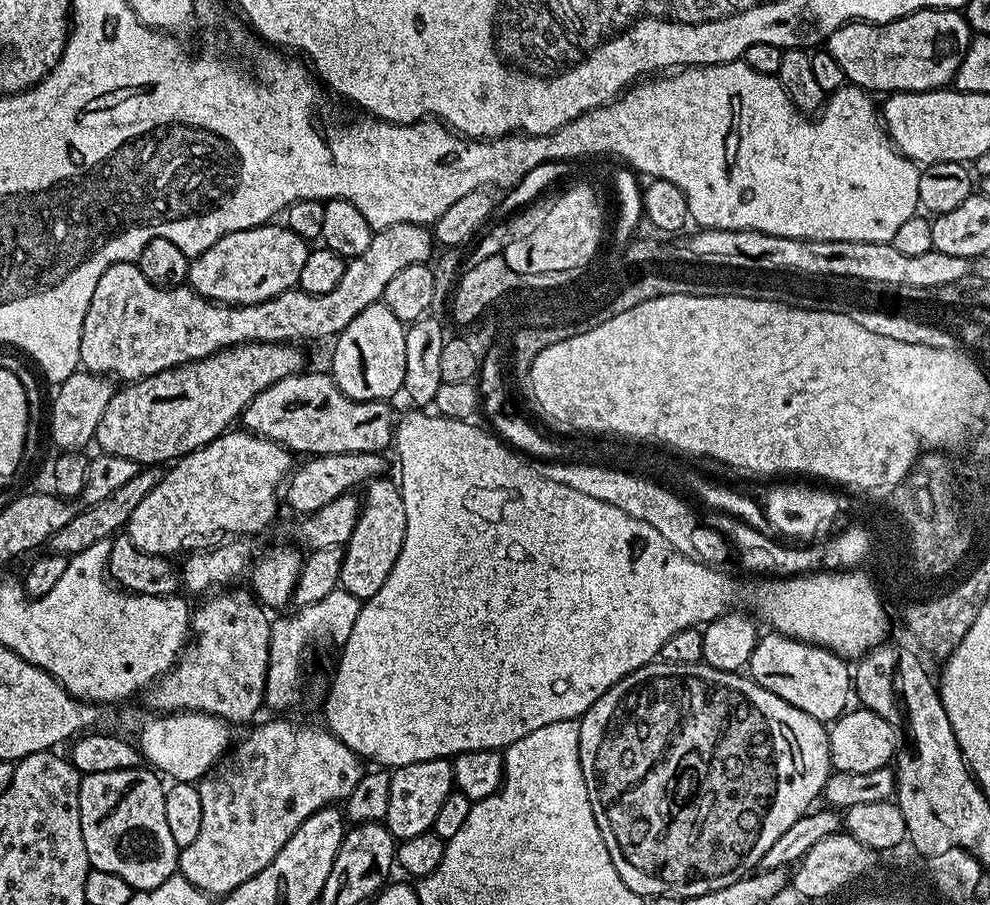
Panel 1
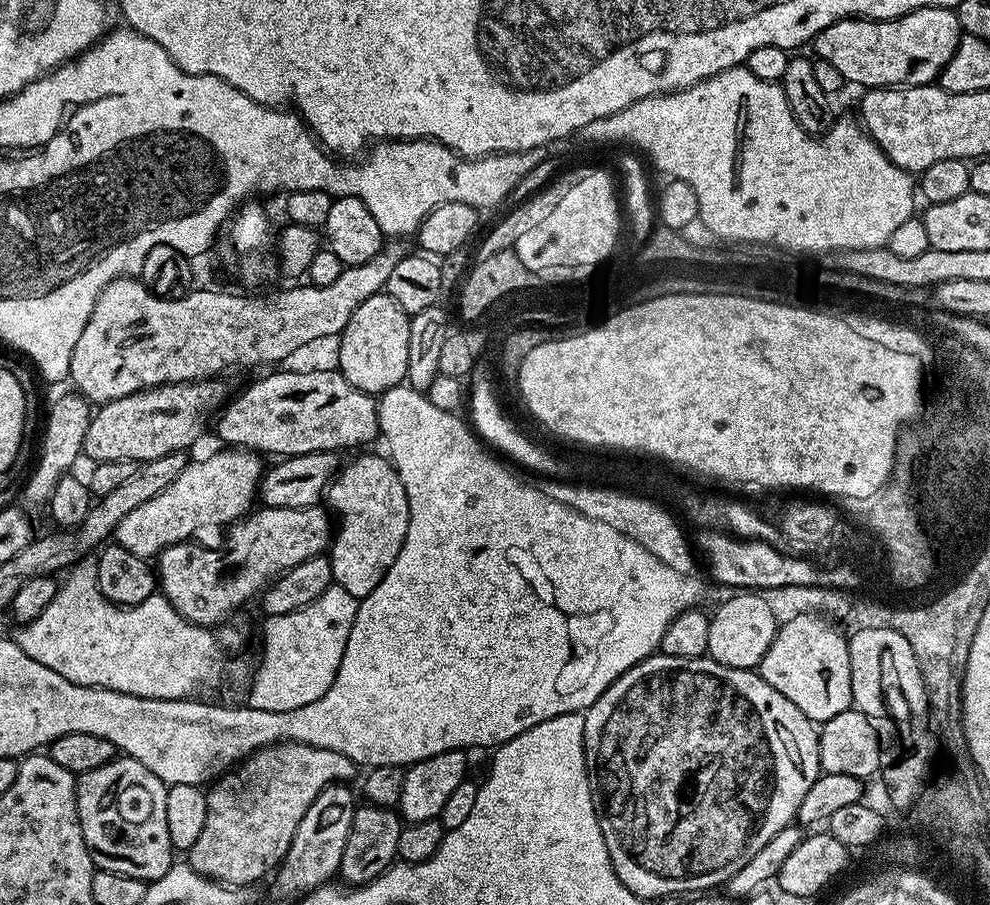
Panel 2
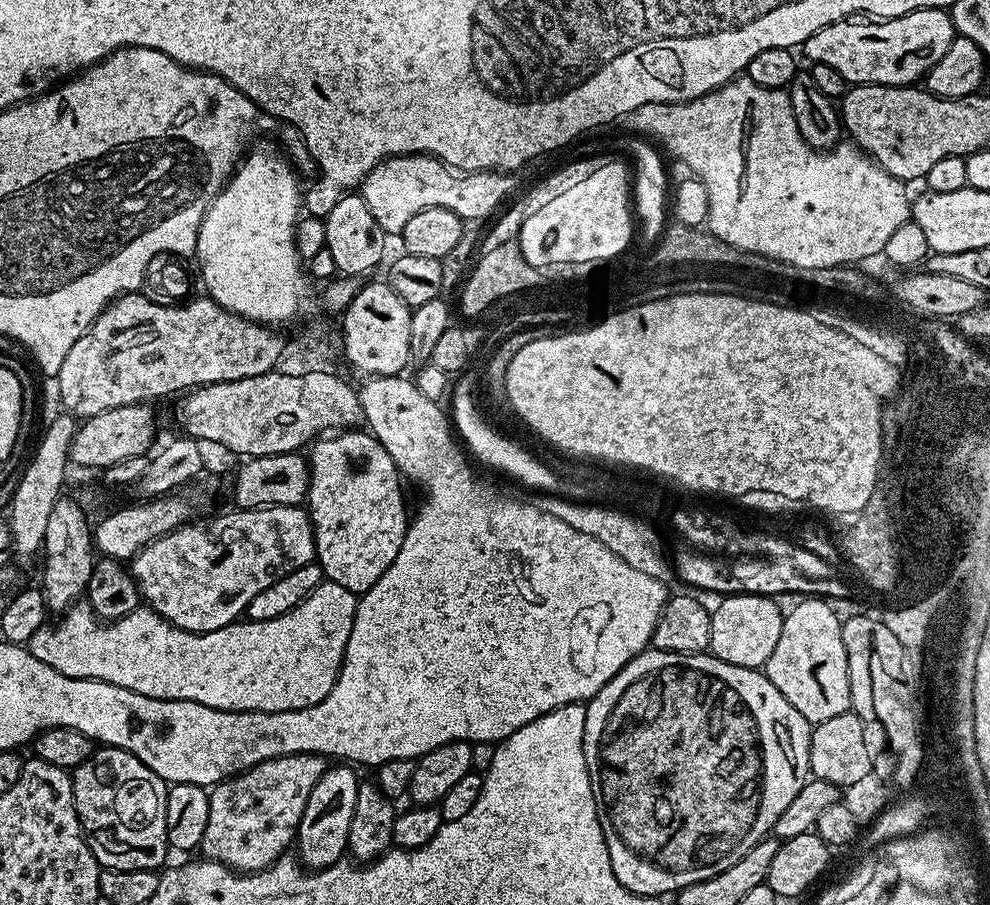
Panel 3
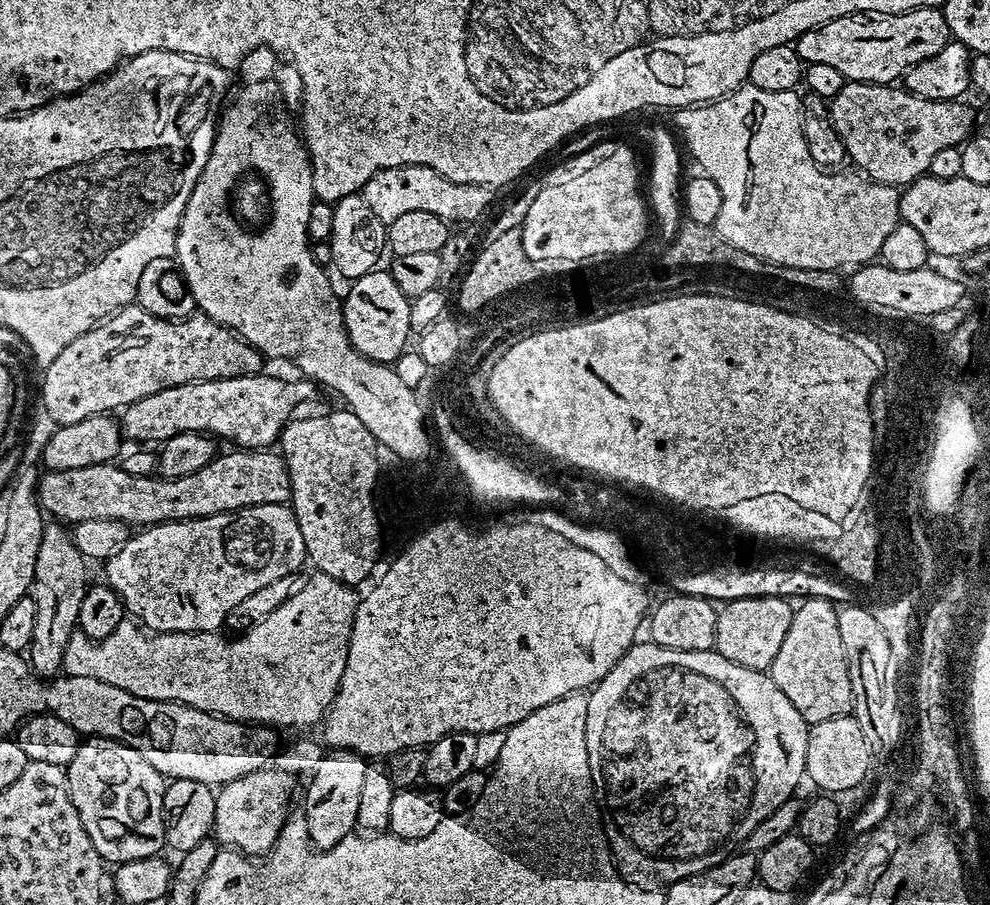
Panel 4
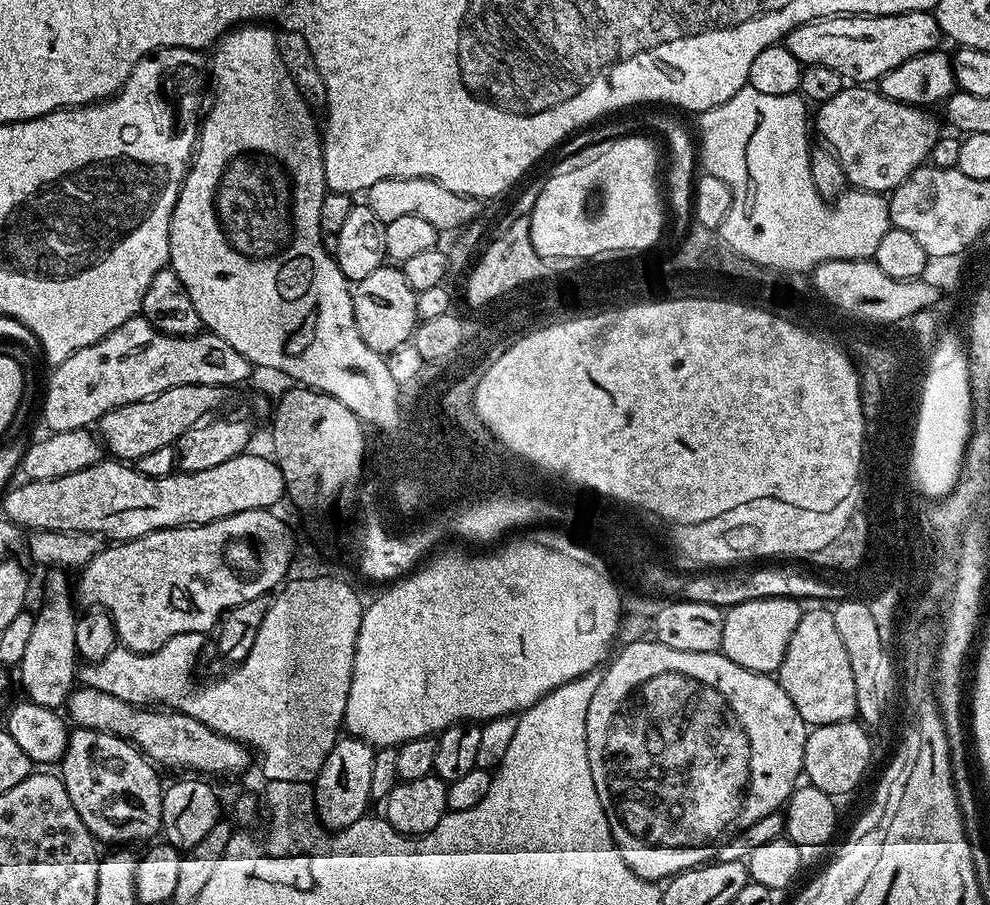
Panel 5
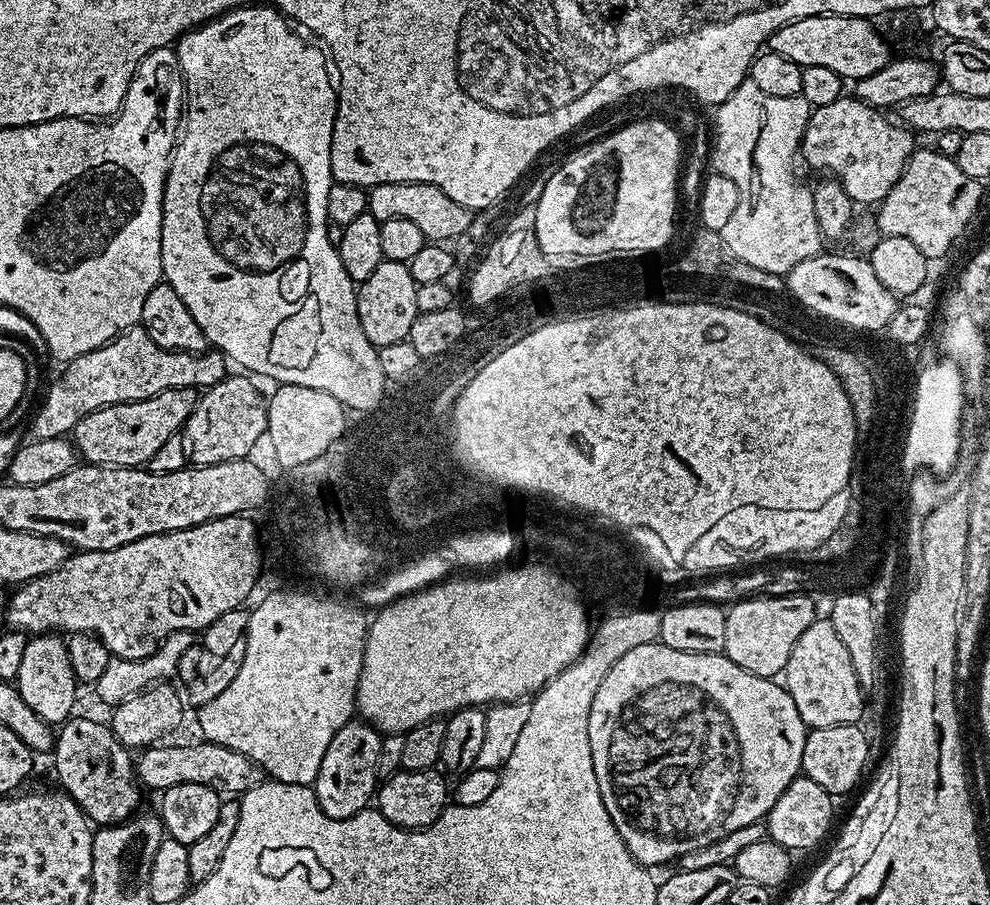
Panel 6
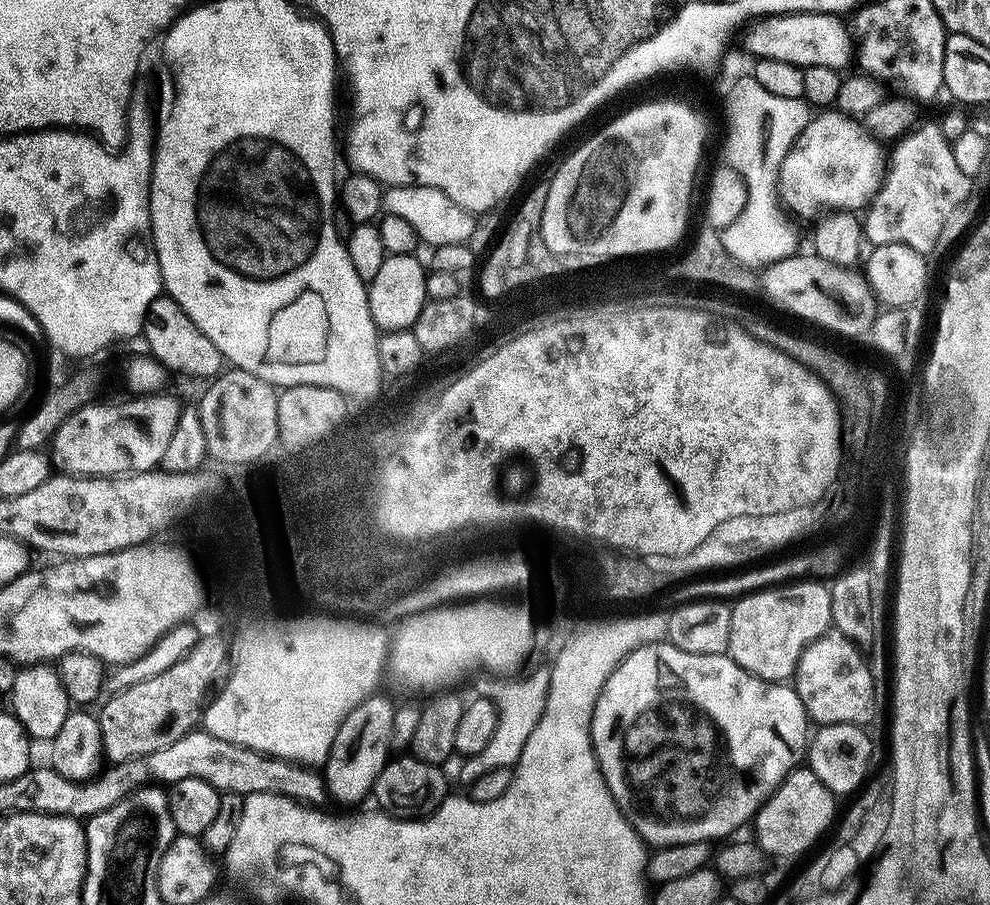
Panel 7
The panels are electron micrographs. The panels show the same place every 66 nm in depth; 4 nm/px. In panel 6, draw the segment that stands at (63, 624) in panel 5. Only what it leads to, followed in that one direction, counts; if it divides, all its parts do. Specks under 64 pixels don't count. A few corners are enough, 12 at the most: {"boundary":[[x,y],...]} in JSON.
{"boundary":[[65,637],[29,639],[14,683],[38,718],[73,715]]}

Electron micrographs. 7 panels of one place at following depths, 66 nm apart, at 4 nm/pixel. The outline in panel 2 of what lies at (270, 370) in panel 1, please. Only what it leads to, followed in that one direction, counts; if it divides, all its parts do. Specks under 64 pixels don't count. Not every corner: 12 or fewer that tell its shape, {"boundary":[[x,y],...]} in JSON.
{"boundary":[[220,378],[101,403],[83,455],[184,452],[229,399]]}

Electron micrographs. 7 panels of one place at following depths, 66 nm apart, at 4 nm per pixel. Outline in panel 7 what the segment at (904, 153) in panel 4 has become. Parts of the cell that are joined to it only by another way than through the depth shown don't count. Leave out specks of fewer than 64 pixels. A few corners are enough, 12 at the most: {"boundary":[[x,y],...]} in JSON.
{"boundary":[[813,115],[780,167],[800,215],[864,210],[886,150],[857,117]]}

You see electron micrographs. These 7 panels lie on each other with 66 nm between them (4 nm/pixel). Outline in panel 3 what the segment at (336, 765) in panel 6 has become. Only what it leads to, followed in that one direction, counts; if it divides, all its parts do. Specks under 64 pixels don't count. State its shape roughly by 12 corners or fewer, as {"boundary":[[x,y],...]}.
{"boundary":[[325,767],[296,829],[308,870],[348,852],[360,780]]}

